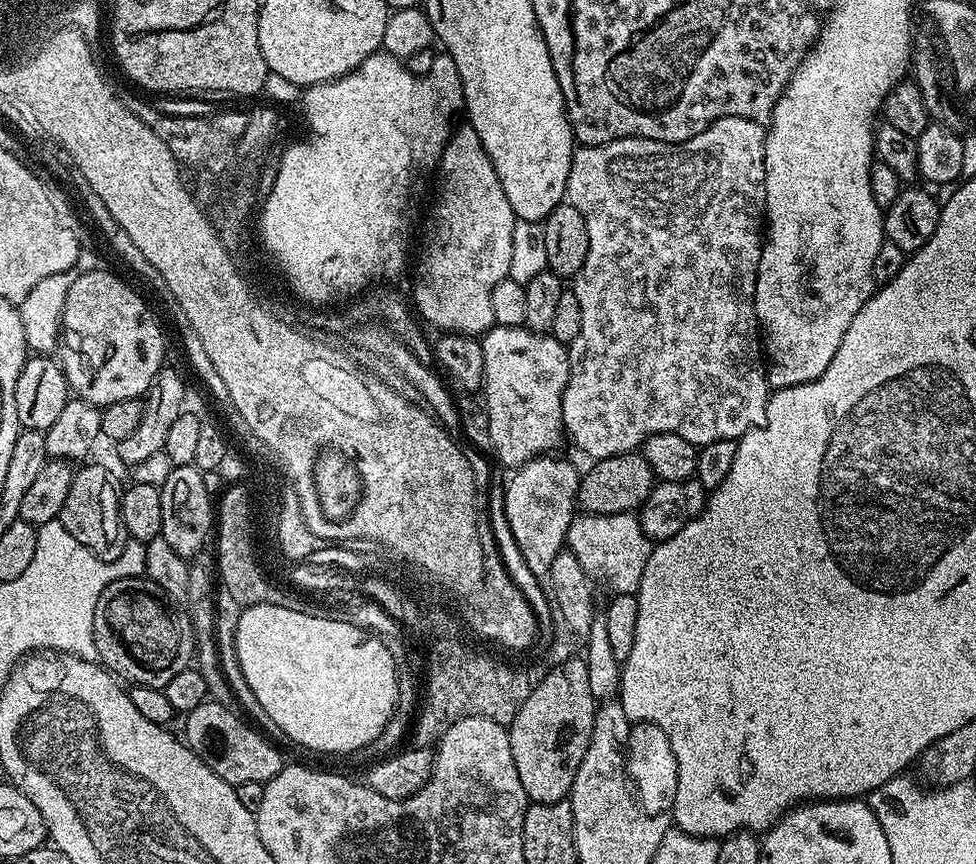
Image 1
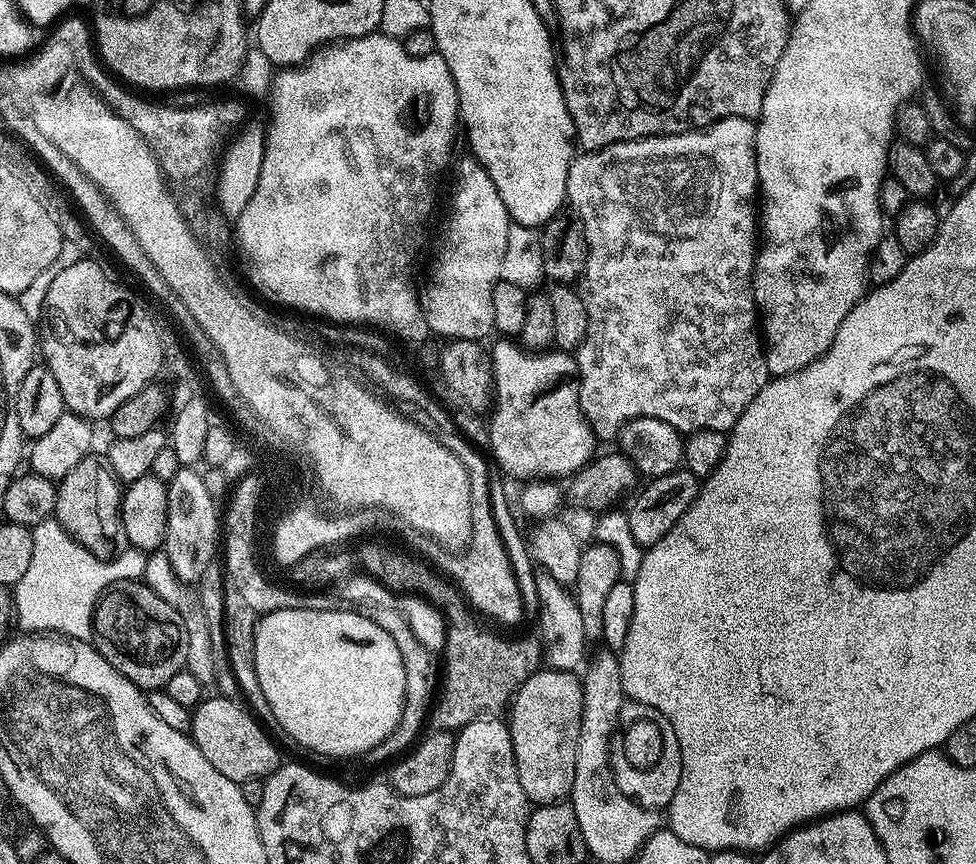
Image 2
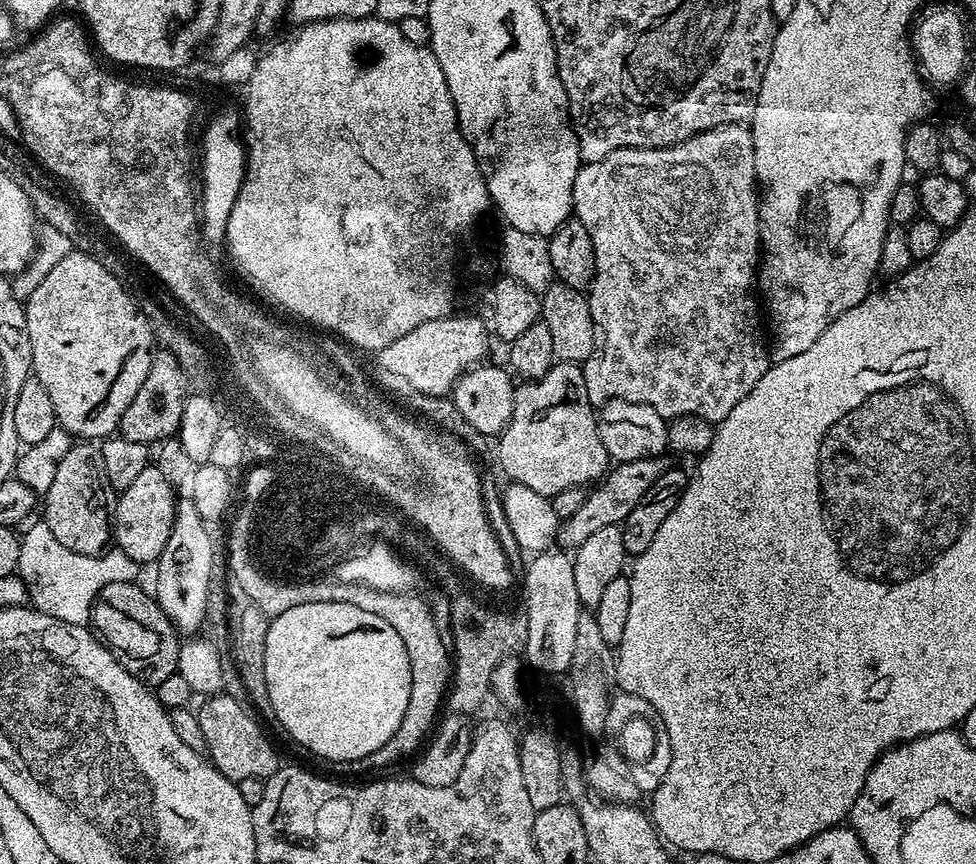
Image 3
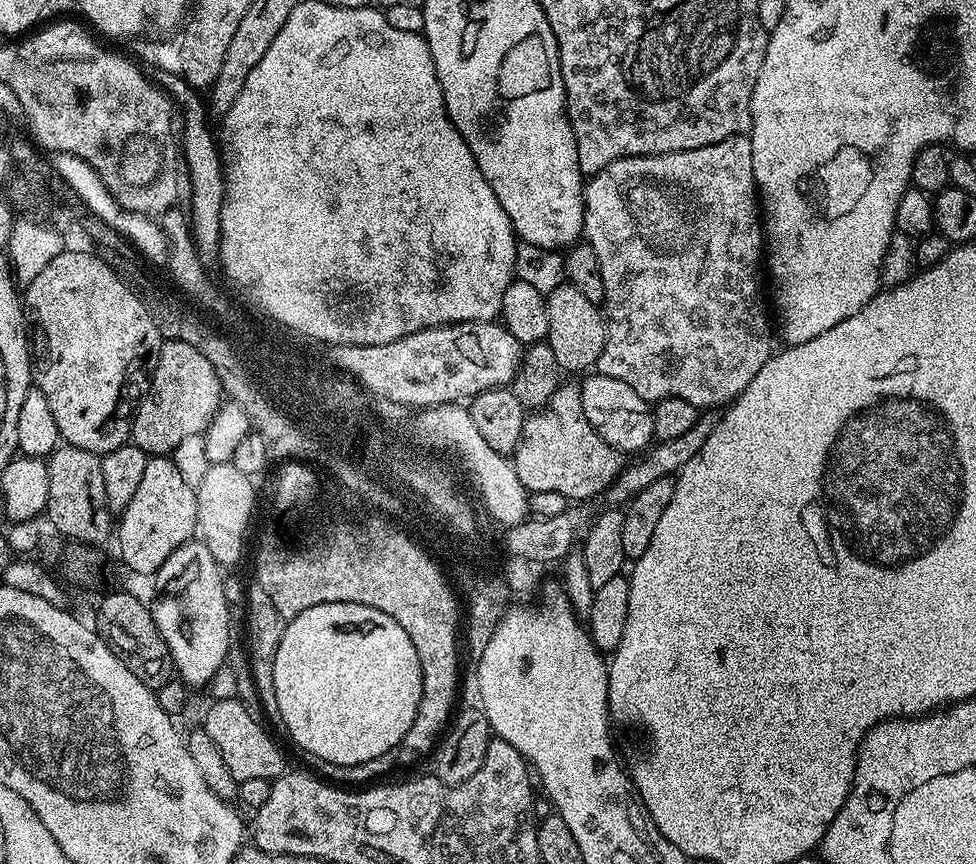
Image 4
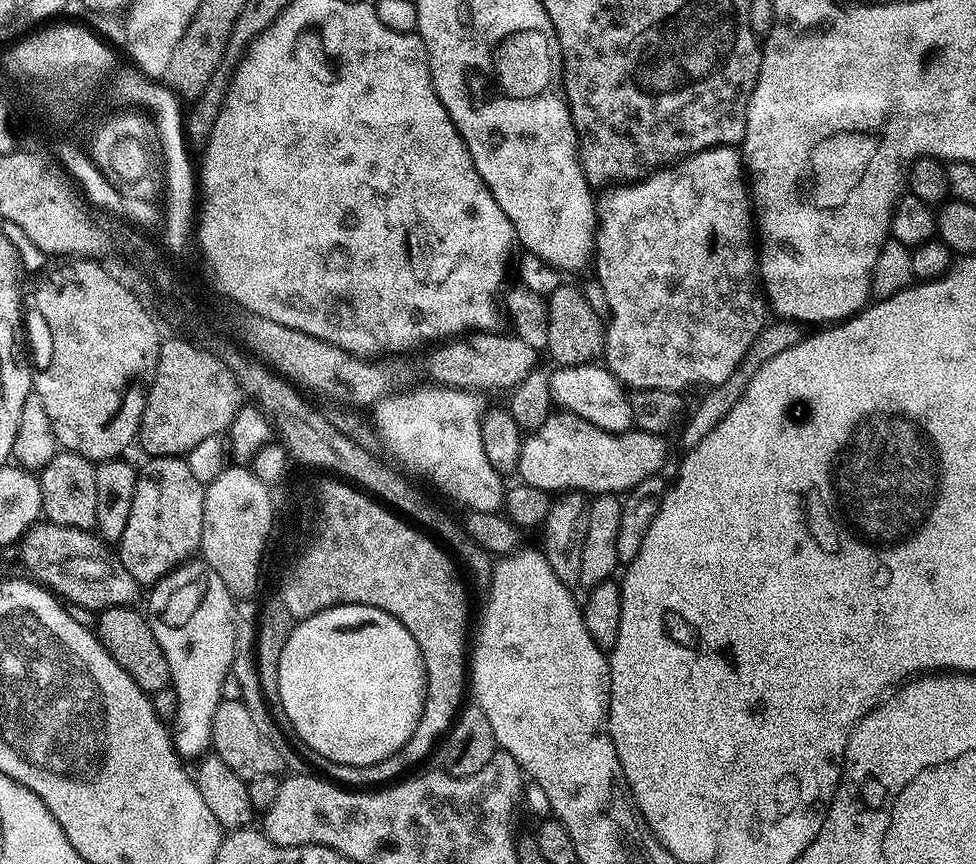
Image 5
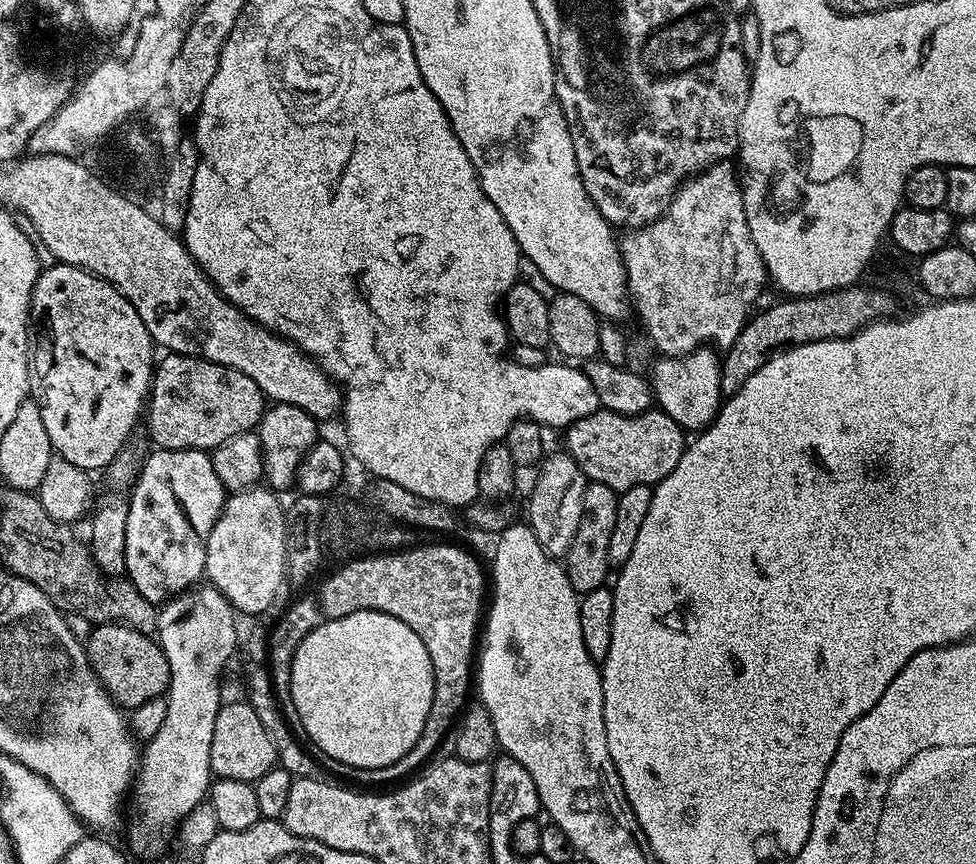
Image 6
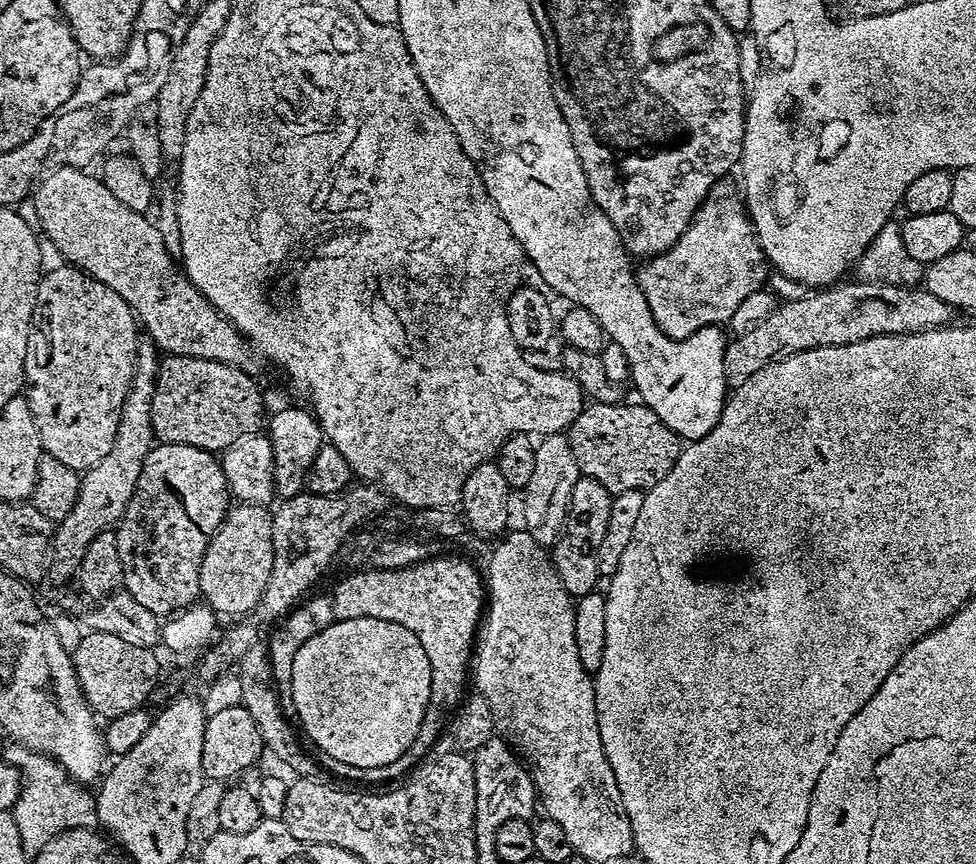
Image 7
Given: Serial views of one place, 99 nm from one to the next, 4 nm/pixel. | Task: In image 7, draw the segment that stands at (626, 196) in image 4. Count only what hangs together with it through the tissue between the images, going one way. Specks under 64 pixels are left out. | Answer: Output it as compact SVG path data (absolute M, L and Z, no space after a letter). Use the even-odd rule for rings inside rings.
M714 185L682 238L670 250L645 259L636 272L654 320L672 340L685 340L703 328L724 326L770 273L751 219L732 205L732 192L726 185Z

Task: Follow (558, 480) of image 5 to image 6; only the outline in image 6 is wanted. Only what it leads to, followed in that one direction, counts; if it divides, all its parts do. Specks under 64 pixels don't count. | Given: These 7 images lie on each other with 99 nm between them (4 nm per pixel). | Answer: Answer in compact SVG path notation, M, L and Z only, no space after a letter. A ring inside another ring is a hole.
M597 410L586 418L574 421L566 429L566 451L578 462L585 477L593 484L610 486L617 494L639 484L659 484L666 474L678 466L686 447L685 429L659 410L643 412L641 416L623 416L617 412Z

